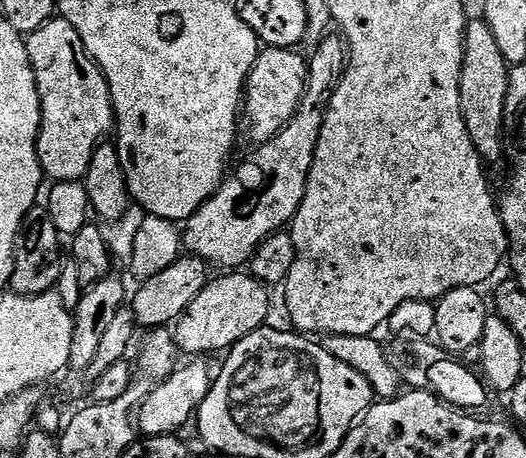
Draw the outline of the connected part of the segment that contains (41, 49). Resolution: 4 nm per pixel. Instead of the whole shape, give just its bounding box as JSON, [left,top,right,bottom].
[25,18,116,182]

